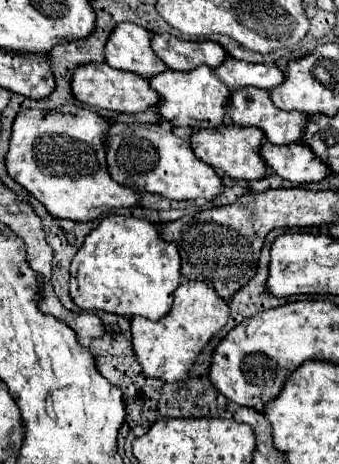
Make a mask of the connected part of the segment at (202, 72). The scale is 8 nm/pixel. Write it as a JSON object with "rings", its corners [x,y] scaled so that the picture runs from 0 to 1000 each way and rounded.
{"rings":[[[587,140],[581,149],[569,149],[558,157],[528,157],[528,153],[493,149],[475,162],[445,166],[440,183],[475,209],[463,222],[463,239],[487,261],[522,265],[522,274],[569,274],[569,278],[593,278],[593,274],[628,278],[658,265],[658,252],[664,252],[658,231],[681,200],[611,140]]]}

